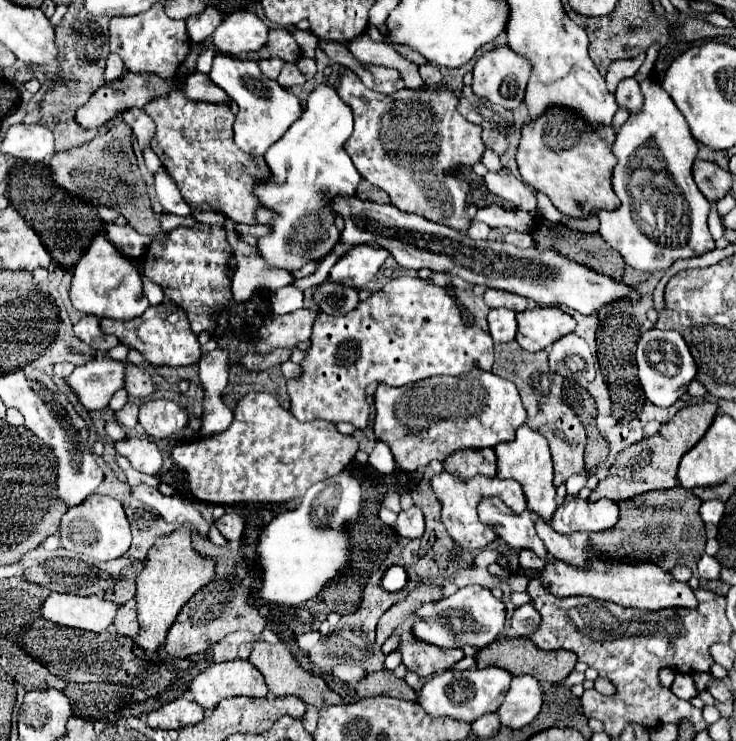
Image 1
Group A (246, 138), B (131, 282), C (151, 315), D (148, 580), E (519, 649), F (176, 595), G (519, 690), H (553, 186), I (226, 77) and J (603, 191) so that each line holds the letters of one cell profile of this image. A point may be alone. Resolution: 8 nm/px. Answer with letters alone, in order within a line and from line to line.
A I
B
C
D F
E
G
H J

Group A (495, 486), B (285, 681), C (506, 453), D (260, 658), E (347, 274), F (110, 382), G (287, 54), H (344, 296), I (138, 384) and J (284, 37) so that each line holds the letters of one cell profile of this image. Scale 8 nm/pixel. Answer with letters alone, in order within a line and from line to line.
A
B D
C
E
F
G J
H
I

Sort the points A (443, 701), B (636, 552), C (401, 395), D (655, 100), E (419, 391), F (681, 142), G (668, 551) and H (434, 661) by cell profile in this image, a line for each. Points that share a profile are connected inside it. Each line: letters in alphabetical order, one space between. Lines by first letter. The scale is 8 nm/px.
A
B G
C E
D F
H

